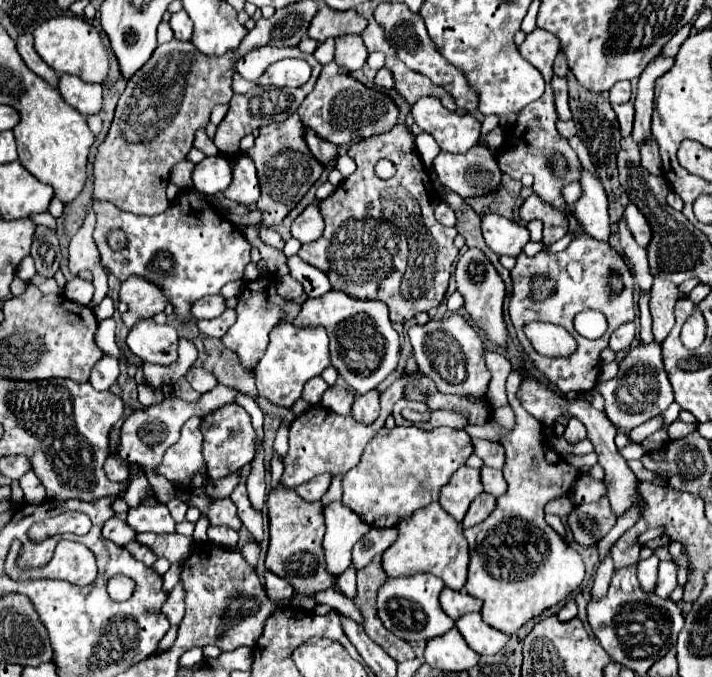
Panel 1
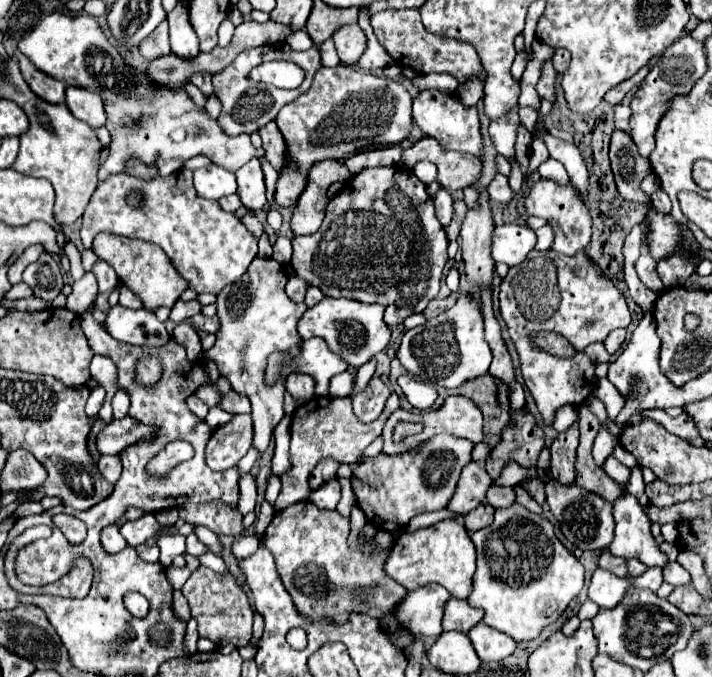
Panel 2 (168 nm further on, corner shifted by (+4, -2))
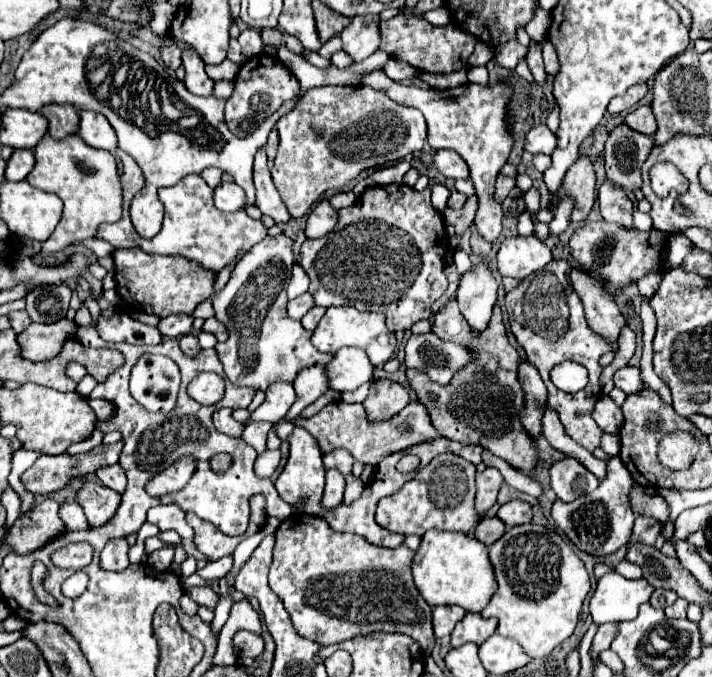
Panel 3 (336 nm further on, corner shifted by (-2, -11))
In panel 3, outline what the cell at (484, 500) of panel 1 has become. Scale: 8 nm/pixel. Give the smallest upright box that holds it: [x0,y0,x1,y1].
[474,517,506,547]

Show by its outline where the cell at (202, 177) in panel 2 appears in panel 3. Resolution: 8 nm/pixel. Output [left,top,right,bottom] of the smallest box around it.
[214,181,246,213]

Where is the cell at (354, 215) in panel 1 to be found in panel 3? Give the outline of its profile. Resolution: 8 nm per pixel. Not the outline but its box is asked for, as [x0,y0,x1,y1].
[302,183,448,333]

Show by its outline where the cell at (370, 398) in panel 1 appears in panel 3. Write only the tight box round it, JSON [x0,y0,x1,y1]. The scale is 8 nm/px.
[364,379,410,421]

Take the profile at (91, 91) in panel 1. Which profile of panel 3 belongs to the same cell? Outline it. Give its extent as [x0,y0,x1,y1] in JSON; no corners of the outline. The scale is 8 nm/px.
[78,111,118,153]

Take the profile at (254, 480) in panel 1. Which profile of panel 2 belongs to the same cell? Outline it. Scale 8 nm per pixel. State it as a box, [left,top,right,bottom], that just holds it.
[206,258,306,452]

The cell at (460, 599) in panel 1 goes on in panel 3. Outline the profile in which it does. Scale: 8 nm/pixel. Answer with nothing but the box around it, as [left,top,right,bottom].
[452,613,498,647]

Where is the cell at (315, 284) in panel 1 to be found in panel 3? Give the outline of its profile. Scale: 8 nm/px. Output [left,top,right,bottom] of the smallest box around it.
[302,307,324,331]

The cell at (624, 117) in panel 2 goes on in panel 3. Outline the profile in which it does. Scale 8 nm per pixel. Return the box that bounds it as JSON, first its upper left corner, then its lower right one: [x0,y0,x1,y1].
[624,105,658,135]

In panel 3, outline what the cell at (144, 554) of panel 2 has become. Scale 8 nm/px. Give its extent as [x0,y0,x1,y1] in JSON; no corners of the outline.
[148,545,174,571]

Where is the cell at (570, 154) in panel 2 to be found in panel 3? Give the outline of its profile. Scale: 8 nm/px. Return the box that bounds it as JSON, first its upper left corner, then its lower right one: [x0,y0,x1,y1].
[524,125,556,155]

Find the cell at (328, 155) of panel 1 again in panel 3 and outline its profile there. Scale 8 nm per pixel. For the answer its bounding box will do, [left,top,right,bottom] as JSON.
[306,199,338,237]

